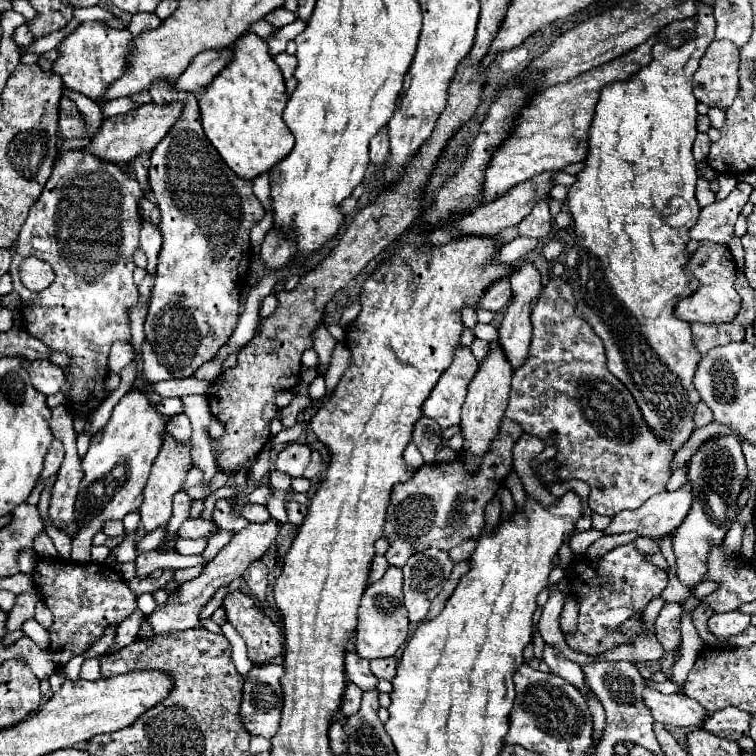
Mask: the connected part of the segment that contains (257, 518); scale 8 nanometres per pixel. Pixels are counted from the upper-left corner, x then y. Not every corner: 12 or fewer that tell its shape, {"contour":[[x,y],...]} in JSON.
{"contour":[[261,505],[243,507],[249,523],[265,523],[271,519]]}

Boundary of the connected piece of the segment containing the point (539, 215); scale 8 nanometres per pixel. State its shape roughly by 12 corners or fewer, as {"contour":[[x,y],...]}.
{"contour":[[541,199],[517,225],[523,237],[551,231],[549,199]]}

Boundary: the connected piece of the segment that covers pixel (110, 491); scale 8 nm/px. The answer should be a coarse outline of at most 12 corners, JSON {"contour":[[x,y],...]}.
{"contour":[[141,391],[83,457],[71,561],[143,503],[165,417]]}

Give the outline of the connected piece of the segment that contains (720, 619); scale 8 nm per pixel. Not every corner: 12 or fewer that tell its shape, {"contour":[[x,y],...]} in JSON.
{"contour":[[741,611],[715,613],[709,629],[717,637],[743,633],[751,615]]}

